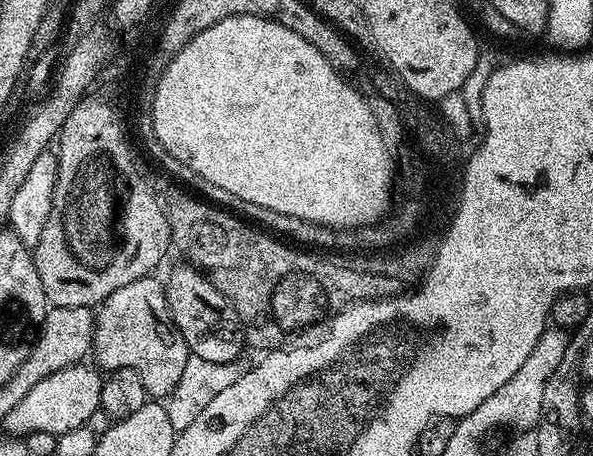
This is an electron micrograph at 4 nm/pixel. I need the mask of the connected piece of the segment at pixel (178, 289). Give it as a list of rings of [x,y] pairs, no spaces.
[[[182,265],[165,278],[165,289],[173,324],[177,324],[181,336],[185,336],[188,351],[216,364],[235,360],[240,357],[242,350],[239,349],[245,346],[235,310],[227,297],[211,283],[206,273],[200,272],[194,265]]]

